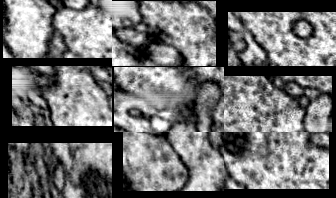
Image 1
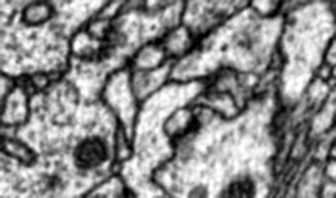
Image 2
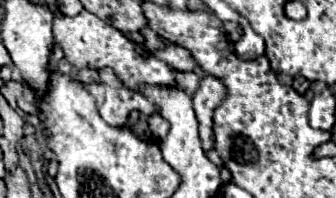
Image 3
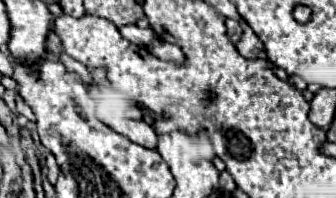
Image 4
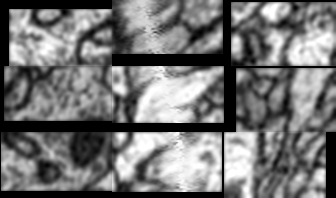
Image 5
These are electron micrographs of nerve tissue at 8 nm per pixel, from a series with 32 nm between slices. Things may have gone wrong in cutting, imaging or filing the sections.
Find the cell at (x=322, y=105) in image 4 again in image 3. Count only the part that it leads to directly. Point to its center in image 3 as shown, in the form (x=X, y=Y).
(x=322, y=112)

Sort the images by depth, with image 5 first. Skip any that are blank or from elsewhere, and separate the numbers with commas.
5, 2, 3, 1, 4

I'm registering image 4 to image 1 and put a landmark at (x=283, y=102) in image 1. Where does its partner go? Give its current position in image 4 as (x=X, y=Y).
(x=288, y=95)

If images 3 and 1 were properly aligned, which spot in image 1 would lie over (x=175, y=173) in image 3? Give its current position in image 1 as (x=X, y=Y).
(x=186, y=163)

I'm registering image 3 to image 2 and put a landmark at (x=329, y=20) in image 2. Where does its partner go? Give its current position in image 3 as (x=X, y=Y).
(x=8, y=21)

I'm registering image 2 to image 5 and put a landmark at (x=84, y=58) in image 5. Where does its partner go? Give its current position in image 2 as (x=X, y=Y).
(x=76, y=52)

